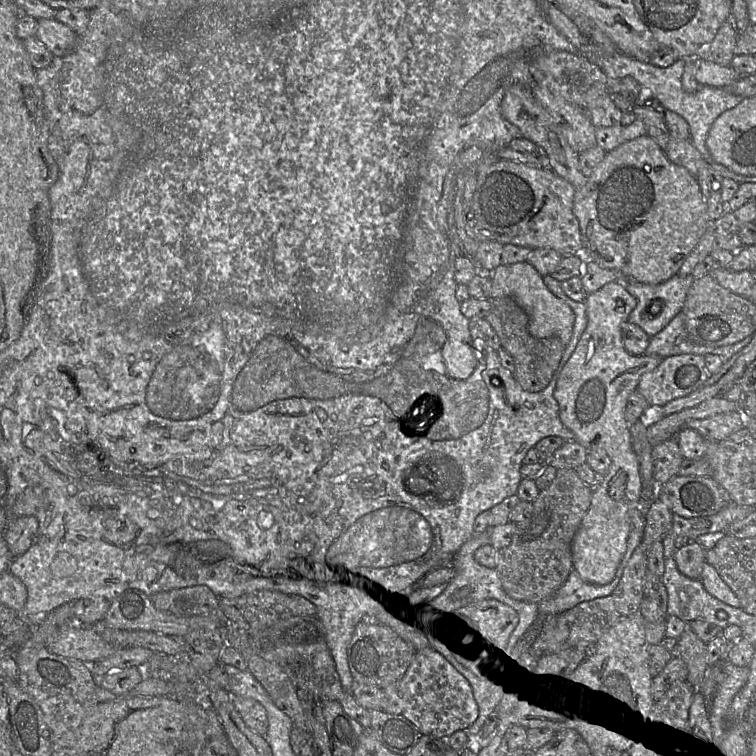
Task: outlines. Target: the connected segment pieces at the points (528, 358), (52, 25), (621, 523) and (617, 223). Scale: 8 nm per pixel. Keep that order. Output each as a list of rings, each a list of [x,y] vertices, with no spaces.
[[[505,296],[490,300],[491,309],[485,319],[496,331],[502,347],[513,357],[515,379],[528,392],[537,393],[544,390],[560,364],[566,345],[555,336],[545,338],[532,336],[528,329],[528,314],[512,297]]]
[[[56,19],[37,20],[36,37],[54,57],[62,57],[73,50],[77,33]]]
[[[622,280],[609,282],[588,294],[585,304],[587,326],[559,375],[554,397],[559,405],[560,420],[575,435],[575,440],[587,450],[604,449],[611,459],[608,473],[592,490],[590,508],[572,542],[574,570],[585,582],[603,586],[613,581],[626,553],[630,534],[629,511],[643,507],[639,464],[633,451],[625,408],[641,377],[657,368],[663,358],[632,355],[625,349],[621,327],[637,306],[637,299]]]
[[[649,135],[628,141],[606,153],[601,163],[587,177],[586,183],[581,188],[576,189],[573,212],[579,221],[582,237],[582,254],[587,260],[592,260],[603,268],[617,271],[621,277],[652,285],[663,283],[679,272],[684,261],[710,224],[707,215],[707,202],[702,195],[697,179],[686,168],[669,160],[664,150]]]

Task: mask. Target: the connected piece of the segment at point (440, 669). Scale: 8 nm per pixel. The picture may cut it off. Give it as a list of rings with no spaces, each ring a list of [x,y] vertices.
[[[430,647],[415,649],[412,661],[405,674],[396,683],[383,689],[385,698],[382,711],[406,717],[422,735],[447,738],[458,730],[467,730],[478,718],[479,709],[472,687],[467,678],[444,656]]]

